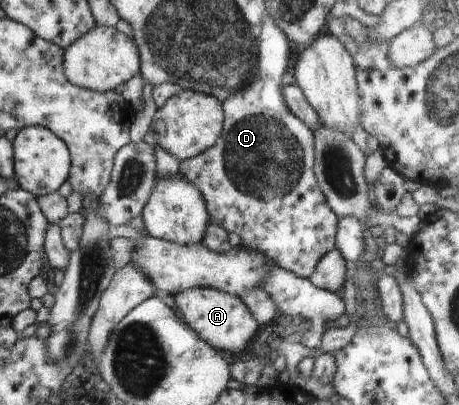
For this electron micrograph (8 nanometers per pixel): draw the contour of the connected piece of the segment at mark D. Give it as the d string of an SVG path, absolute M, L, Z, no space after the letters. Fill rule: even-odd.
M262 17L259 27L261 34L255 37L259 49L256 76L253 81L247 81L243 91L233 93L222 103L225 119L215 145L194 158L180 162L178 175L202 195L213 222L224 227L228 233L237 233L249 250L264 254L279 267L292 271L300 278L310 279L319 260L336 247L334 239L338 217L326 204L324 193L318 188L313 171L312 129L289 111L281 93L282 77L289 69L287 61L291 43L270 17Z

